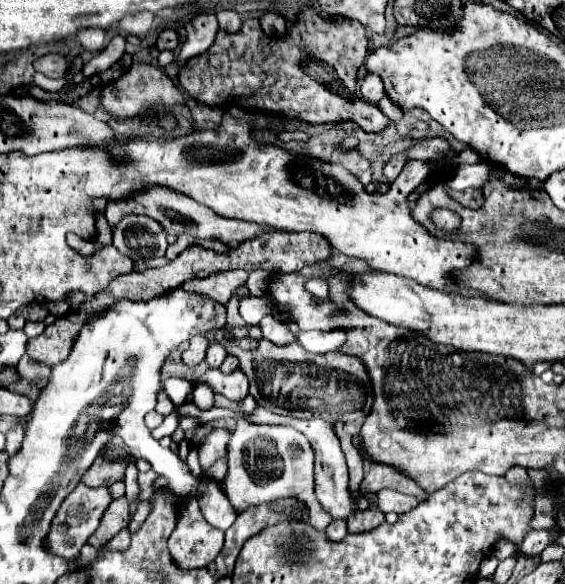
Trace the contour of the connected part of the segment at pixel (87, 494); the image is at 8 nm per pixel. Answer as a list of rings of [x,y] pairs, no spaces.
[[[79,483],[79,487],[75,487],[75,491],[71,495],[67,495],[67,499],[63,501],[63,507],[59,507],[59,511],[51,523],[51,531],[47,535],[47,549],[53,555],[65,557],[65,559],[77,559],[81,547],[87,543],[87,539],[99,527],[99,521],[111,501],[113,501],[113,497],[107,487],[91,489],[83,483]]]

